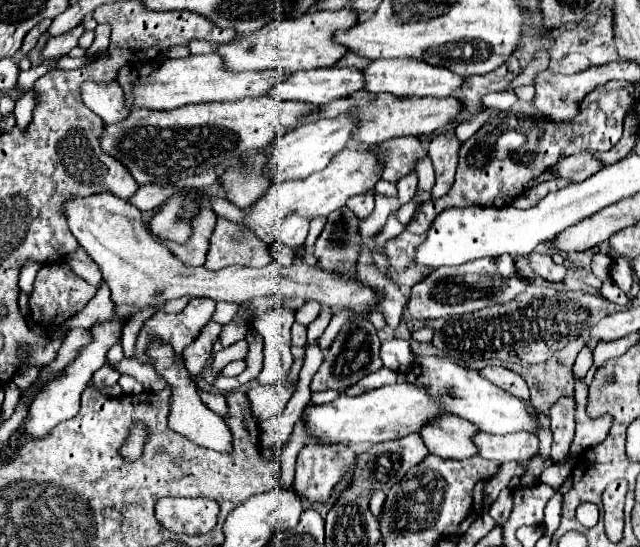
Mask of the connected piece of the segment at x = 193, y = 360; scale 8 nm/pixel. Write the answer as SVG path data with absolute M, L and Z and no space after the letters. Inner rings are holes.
M208 322L204 326L204 330L200 332L200 336L186 348L184 352L184 360L186 360L186 370L192 376L202 374L202 370L208 366L210 358L212 358L212 346L218 340L222 332L222 326L216 322Z

